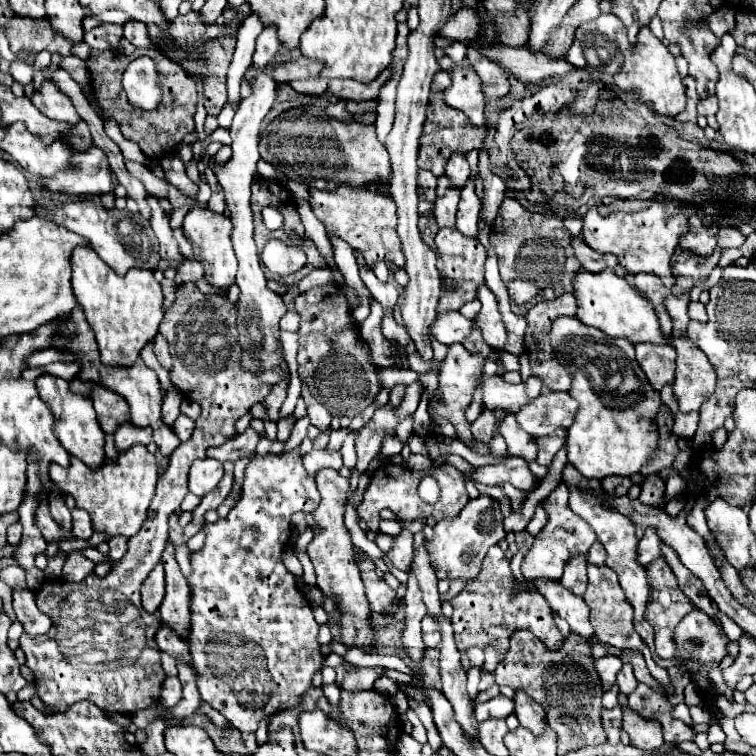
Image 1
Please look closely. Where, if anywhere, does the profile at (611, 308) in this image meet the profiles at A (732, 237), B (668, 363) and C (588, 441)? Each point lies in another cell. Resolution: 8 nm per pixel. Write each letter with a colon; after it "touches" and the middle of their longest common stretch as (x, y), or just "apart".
A: apart
B: touches (651, 343)
C: touches (603, 331)

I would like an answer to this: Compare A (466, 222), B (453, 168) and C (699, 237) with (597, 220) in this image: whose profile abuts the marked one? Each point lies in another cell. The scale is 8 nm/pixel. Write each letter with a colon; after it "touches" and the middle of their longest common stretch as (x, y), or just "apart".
A: apart
B: apart
C: touches (684, 234)

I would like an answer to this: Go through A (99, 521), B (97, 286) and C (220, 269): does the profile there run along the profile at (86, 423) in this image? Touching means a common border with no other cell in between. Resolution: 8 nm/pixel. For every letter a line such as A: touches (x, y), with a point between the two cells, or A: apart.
A: touches (87, 463)
B: apart
C: apart

